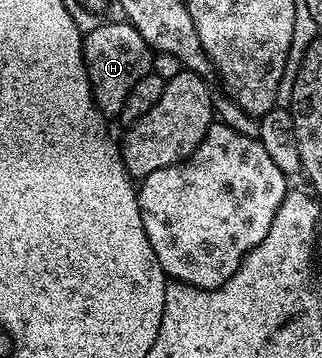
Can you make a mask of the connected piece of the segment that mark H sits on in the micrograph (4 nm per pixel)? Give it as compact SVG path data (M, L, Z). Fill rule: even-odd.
M118 19L118 21L109 21L106 25L105 22L98 23L90 33L84 34L81 43L81 57L85 60L85 73L89 77L93 101L106 118L112 119L120 114L123 103L127 103L127 95L131 95L131 87L135 87L135 83L139 83L139 79L146 77L154 68L155 53L143 39L143 35L135 31L133 25L124 19Z

